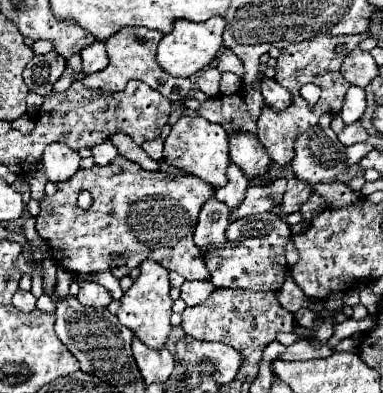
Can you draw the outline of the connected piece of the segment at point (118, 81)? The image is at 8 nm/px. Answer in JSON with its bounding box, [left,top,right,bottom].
[82,26,192,102]

